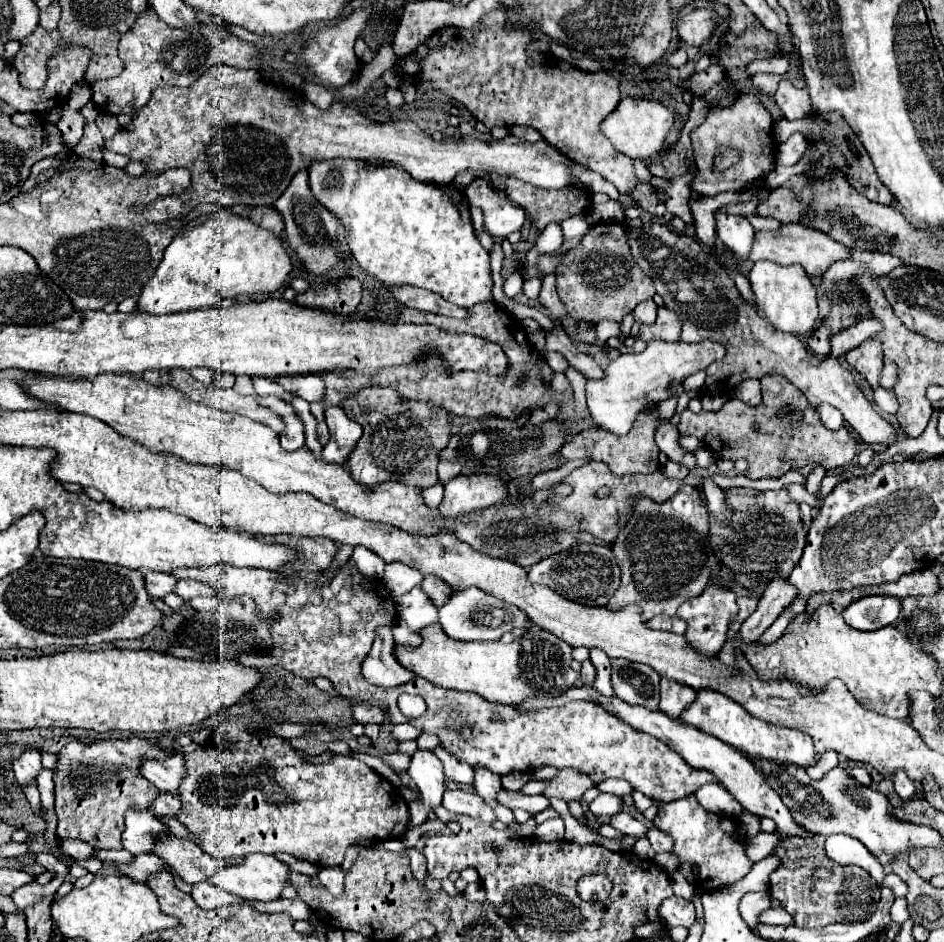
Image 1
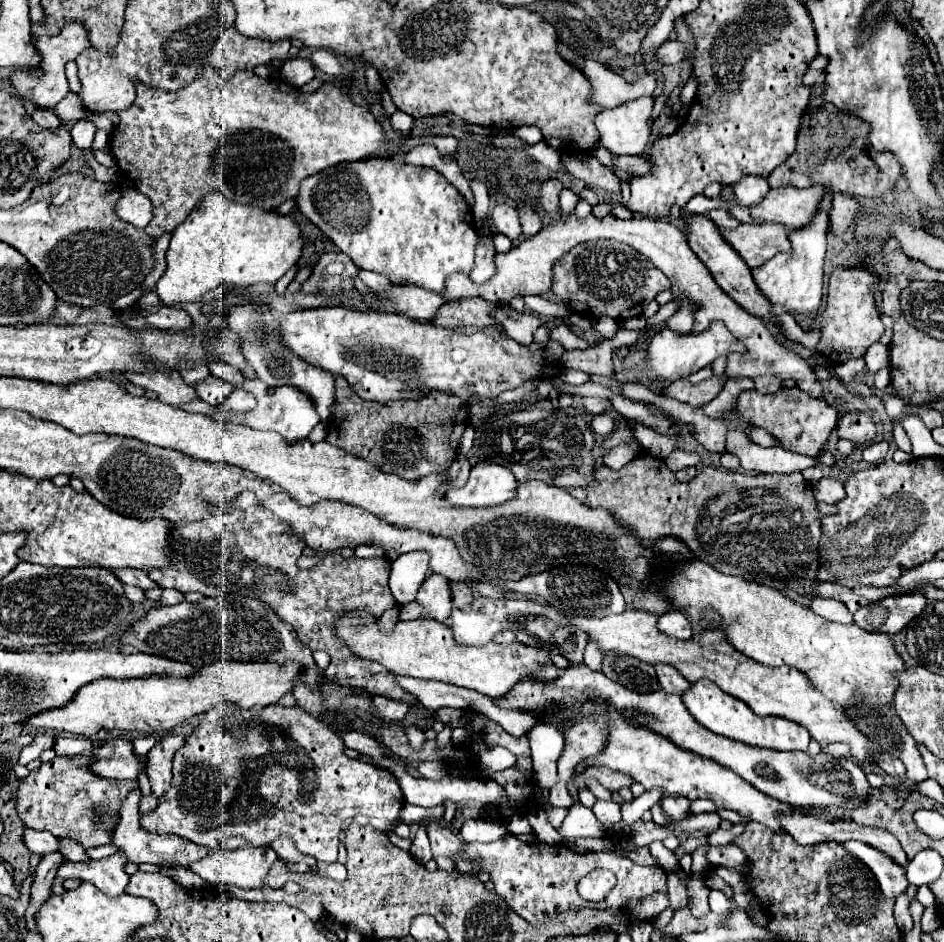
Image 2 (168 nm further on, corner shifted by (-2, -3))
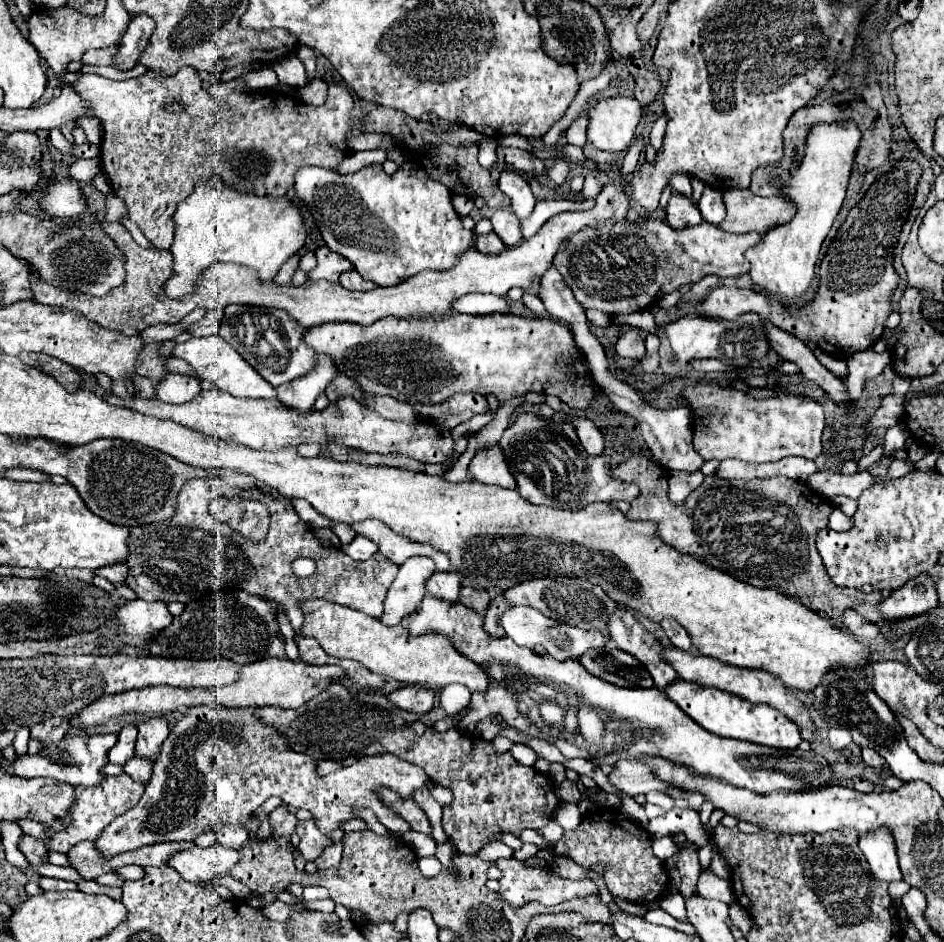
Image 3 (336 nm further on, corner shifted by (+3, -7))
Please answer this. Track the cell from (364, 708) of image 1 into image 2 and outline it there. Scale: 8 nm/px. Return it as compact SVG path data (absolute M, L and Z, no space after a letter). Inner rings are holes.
M374 697L374 705L384 721L402 721L410 711L410 705L404 705L404 701L392 701L390 697Z

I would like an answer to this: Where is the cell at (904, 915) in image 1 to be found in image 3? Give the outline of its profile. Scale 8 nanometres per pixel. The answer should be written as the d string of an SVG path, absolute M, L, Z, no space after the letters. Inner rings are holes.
M899 881L899 883L895 883L895 885L889 885L889 895L891 895L891 899L893 901L901 901L901 897L907 893L911 889L911 885L909 883L905 883L905 881Z

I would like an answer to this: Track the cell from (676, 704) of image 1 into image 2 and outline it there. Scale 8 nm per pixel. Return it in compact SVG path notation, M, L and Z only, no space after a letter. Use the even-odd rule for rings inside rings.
M654 665L654 669L656 669L658 683L664 693L682 695L684 691L688 691L690 683L684 679L682 673L676 673L676 669L672 669L670 665Z

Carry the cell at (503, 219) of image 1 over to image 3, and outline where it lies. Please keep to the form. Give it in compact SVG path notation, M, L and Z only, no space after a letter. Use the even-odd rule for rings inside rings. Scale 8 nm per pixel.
M497 209L491 215L491 223L493 223L493 231L501 237L501 241L507 247L513 247L523 239L519 229L519 219L511 209Z

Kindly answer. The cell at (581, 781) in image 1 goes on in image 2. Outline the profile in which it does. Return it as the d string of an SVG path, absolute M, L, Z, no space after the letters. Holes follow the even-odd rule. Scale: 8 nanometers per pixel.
M588 767L586 771L584 771L584 775L582 777L576 777L576 787L578 789L582 789L582 787L586 787L586 783L584 783L584 779L588 777L588 775L592 775L592 777L596 777L608 791L618 791L618 789L622 789L622 787L630 787L634 781L632 781L632 777L624 777L624 773L616 773L614 769L604 769L604 767Z

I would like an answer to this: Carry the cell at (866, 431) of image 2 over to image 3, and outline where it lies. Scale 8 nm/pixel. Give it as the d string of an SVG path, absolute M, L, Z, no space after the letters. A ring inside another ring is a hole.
M896 375L893 381L893 392L895 393L882 400L883 404L869 419L869 423L863 425L863 429L871 431L871 429L879 427L889 428L900 422L904 415L904 391L908 390L910 384L911 379Z

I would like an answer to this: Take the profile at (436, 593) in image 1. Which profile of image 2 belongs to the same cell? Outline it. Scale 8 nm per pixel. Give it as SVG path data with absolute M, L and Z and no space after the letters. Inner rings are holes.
M450 583L450 589L452 589L452 599L454 599L456 607L464 607L464 605L472 603L474 595L472 595L470 585L466 585L466 583Z

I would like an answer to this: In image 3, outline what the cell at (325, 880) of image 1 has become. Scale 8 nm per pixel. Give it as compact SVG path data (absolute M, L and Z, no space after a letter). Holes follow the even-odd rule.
M333 843L321 853L321 857L315 859L315 865L317 869L331 869L339 867L339 861L341 861L341 843Z

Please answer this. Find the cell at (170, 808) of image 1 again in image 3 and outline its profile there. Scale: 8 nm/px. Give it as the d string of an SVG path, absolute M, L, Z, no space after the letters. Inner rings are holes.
M153 717L153 719L141 721L137 725L137 729L139 729L139 737L137 737L135 755L155 763L155 759L159 757L163 741L169 737L167 719L165 717Z

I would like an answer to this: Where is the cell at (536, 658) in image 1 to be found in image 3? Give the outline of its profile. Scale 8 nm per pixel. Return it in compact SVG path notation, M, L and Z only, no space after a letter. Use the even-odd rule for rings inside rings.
M307 601L303 603L305 623L301 633L307 637L315 637L327 655L337 659L353 659L363 663L371 673L391 677L401 683L413 683L431 689L443 689L449 683L461 683L471 693L489 689L489 673L483 665L463 657L455 649L449 637L441 633L423 633L419 637L411 635L401 625L385 627L379 619L365 615L363 611L355 611L337 603L327 601ZM423 677L425 681L419 681Z

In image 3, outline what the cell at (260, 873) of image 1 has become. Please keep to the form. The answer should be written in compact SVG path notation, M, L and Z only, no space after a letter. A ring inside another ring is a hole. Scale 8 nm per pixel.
M219 843L207 849L189 849L179 851L171 861L173 867L185 881L211 881L217 875L229 875L229 871L239 863L239 853L235 849L227 849Z

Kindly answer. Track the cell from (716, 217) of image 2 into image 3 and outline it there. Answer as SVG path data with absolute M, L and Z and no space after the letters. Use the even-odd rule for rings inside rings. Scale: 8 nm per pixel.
M705 187L703 197L699 199L699 211L707 223L721 225L725 219L725 205L721 199L721 191Z

